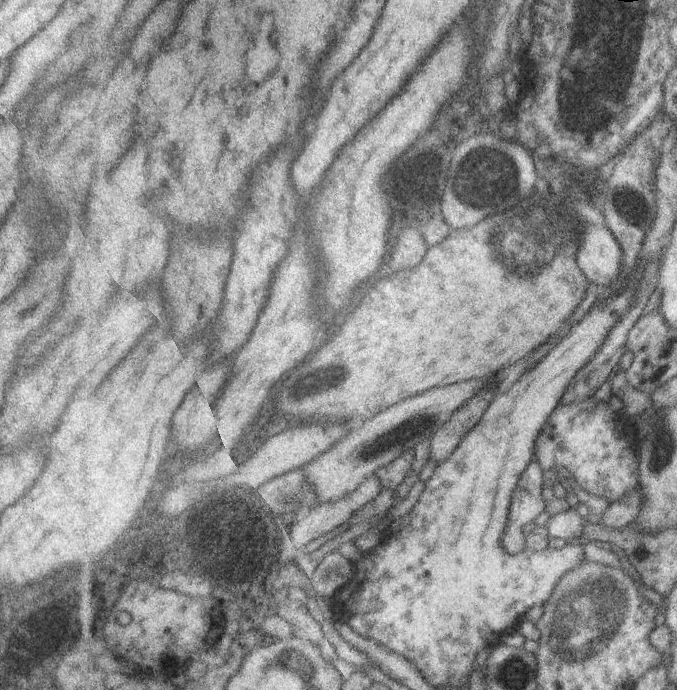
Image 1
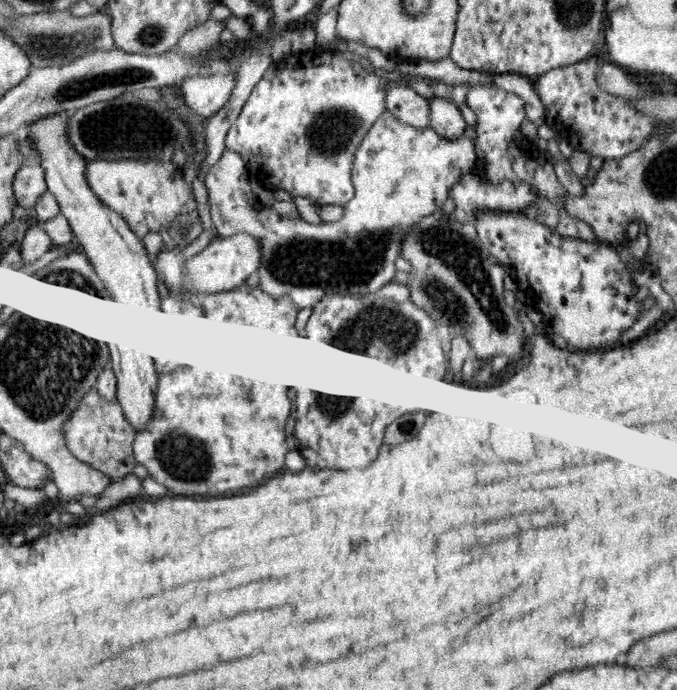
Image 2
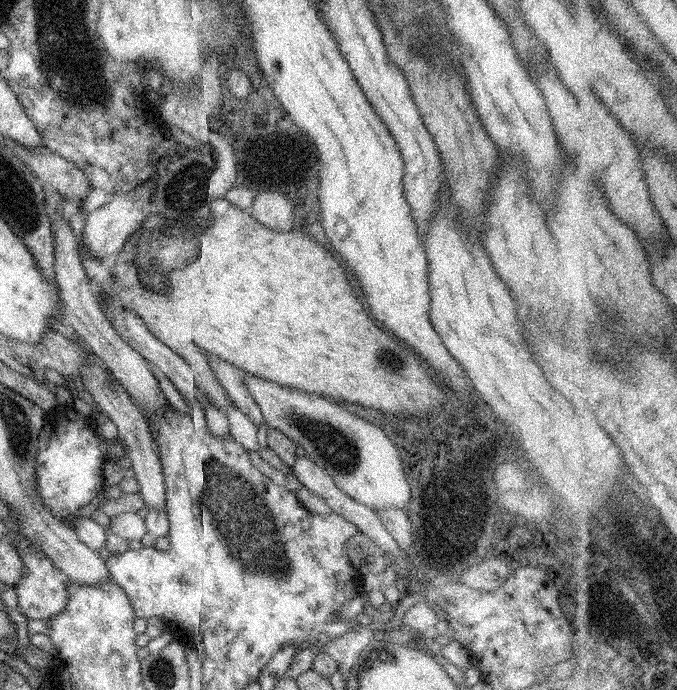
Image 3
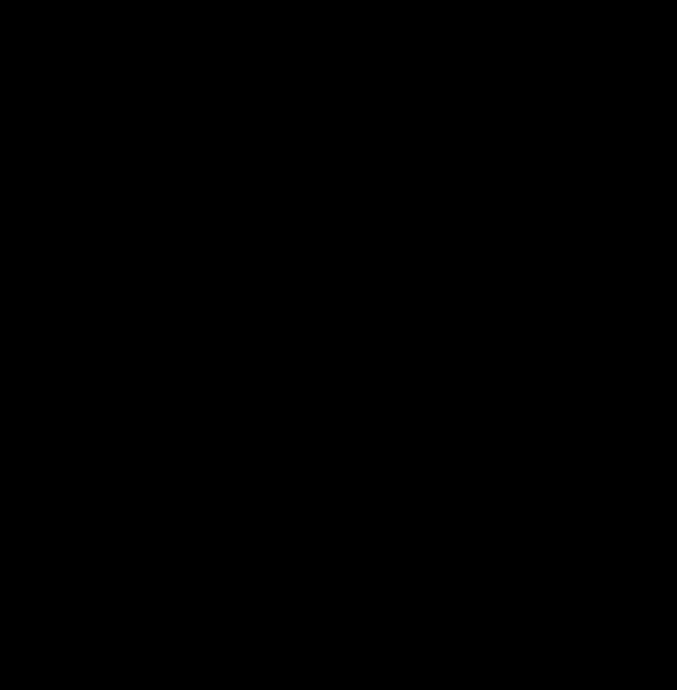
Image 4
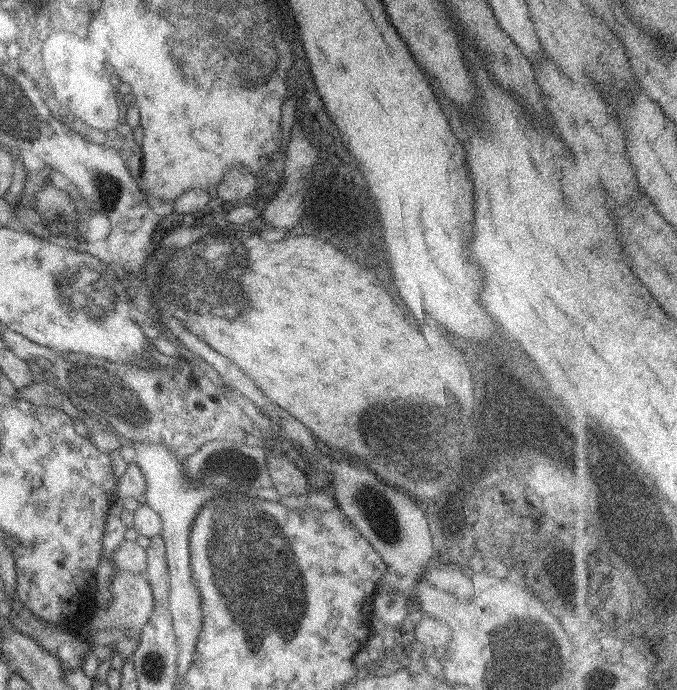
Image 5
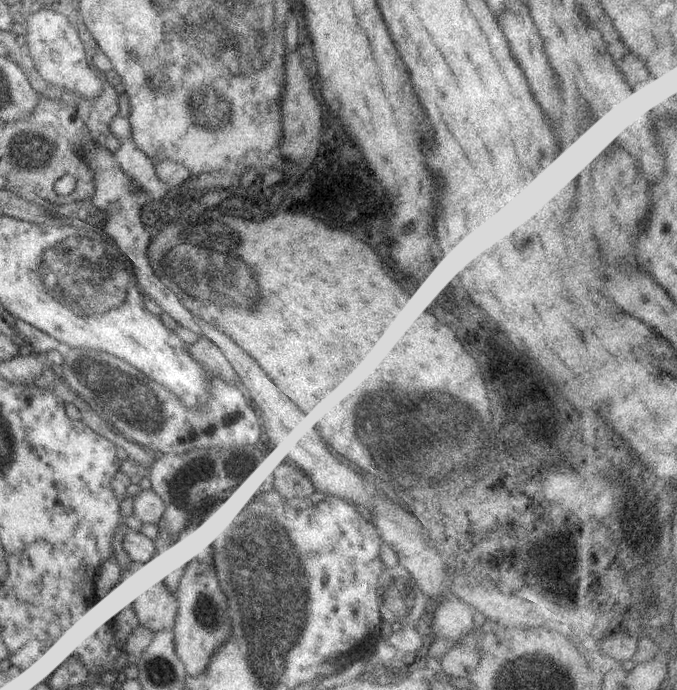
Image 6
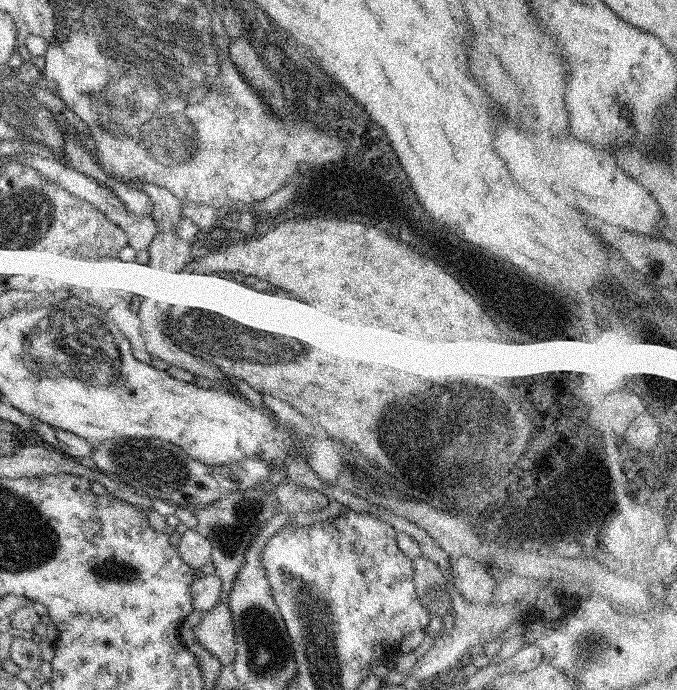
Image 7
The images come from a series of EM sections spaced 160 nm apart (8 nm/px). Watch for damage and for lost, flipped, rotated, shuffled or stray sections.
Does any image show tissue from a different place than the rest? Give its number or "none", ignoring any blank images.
2

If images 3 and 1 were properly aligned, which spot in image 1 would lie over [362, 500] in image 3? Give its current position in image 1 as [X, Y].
[320, 524]

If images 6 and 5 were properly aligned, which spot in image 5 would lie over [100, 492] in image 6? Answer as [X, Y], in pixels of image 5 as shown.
[104, 506]

